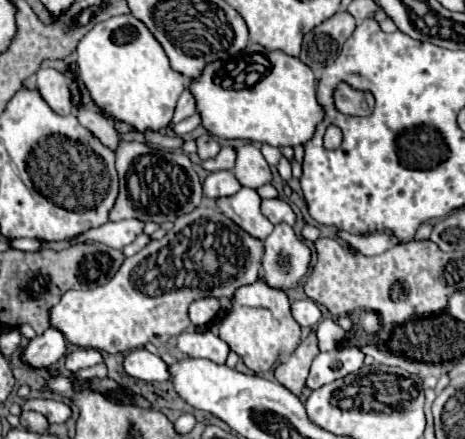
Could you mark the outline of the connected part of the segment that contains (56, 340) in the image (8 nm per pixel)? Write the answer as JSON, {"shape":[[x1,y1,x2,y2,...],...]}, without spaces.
{"shape":[[55,328,45,330,45,334,35,336,21,352,21,360,29,368,49,368,67,352,67,342,63,334]]}

